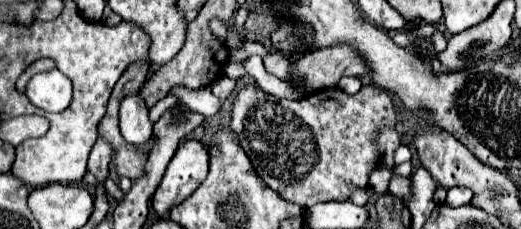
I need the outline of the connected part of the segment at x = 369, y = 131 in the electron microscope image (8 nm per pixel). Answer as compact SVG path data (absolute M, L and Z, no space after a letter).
M246 84L234 104L230 130L238 136L260 178L284 200L310 208L320 202L346 202L354 186L368 186L368 174L378 164L378 152L372 144L380 126L394 126L396 114L392 98L376 84L362 86L358 94L346 94L340 88L326 88L290 102L264 92L258 84Z

